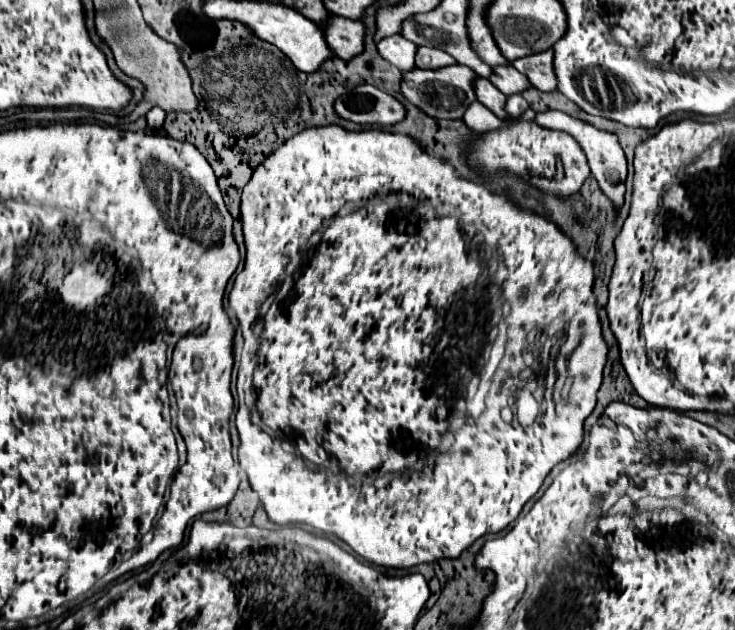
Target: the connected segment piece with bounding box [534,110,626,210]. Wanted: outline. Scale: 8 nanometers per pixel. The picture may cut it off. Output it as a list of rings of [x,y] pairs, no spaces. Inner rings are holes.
[[[548,110],[548,112],[540,112],[536,114],[534,118],[540,126],[544,128],[554,128],[554,130],[562,130],[562,132],[568,132],[570,136],[576,138],[576,142],[580,144],[580,148],[584,150],[586,158],[588,158],[588,166],[594,174],[594,178],[598,180],[602,192],[612,200],[614,208],[618,210],[622,204],[624,204],[624,180],[626,180],[626,158],[624,158],[624,152],[622,152],[622,146],[618,142],[618,136],[616,134],[610,134],[610,132],[604,132],[604,130],[598,130],[594,128],[592,124],[584,122],[584,120],[578,120],[578,118],[572,118],[560,110]]]

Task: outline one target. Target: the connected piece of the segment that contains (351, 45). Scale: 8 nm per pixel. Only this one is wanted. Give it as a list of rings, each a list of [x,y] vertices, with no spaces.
[[[328,14],[328,22],[320,24],[320,30],[324,32],[326,44],[342,60],[350,60],[362,52],[364,26],[358,20],[348,20],[344,16]]]

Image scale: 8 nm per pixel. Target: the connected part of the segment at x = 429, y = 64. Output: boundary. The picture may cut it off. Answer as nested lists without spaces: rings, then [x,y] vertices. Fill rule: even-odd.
[[[418,48],[416,52],[416,66],[418,68],[440,68],[440,66],[446,66],[446,64],[454,64],[456,60],[442,52],[442,50],[436,50],[436,48]]]

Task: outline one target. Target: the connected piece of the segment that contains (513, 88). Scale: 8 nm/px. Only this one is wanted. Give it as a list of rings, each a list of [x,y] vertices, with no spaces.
[[[504,64],[504,66],[496,66],[492,68],[492,76],[488,78],[500,92],[504,92],[506,96],[510,94],[518,94],[522,90],[526,90],[530,86],[528,78],[524,74],[520,74],[512,64]]]

